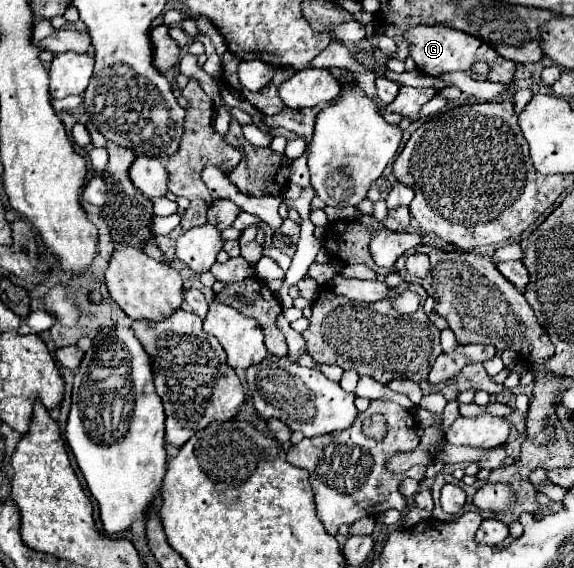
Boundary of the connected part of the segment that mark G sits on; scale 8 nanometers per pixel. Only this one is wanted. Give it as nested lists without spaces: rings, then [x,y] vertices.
[[[413,26],[405,32],[405,40],[409,42],[409,56],[413,58],[413,62],[417,64],[417,68],[423,74],[437,76],[437,74],[459,72],[459,70],[467,72],[475,62],[485,62],[491,66],[491,72],[473,74],[473,80],[489,80],[489,82],[503,82],[503,84],[509,84],[513,80],[515,62],[505,60],[489,44],[485,44],[465,32],[459,32],[459,30],[453,30],[447,26]]]

